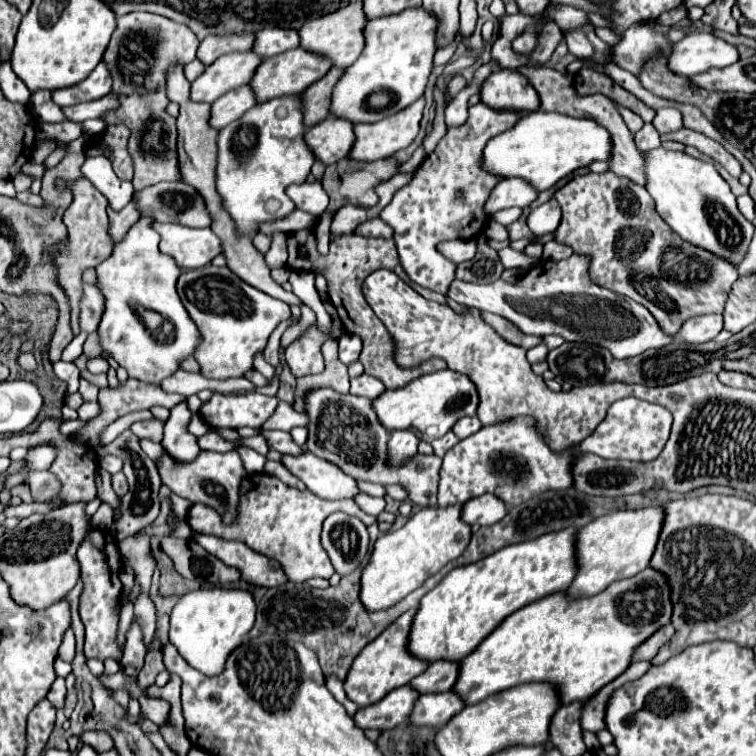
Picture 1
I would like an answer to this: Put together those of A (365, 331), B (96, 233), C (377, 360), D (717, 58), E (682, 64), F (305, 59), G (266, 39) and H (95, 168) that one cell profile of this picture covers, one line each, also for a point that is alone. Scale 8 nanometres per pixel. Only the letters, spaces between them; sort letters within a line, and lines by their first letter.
A C
B
D E
F
G
H

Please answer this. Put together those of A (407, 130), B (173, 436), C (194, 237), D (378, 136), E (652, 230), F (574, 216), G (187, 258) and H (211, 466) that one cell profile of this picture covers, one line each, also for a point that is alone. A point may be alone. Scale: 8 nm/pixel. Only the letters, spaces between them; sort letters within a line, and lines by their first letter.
A D
B
C G
E F
H

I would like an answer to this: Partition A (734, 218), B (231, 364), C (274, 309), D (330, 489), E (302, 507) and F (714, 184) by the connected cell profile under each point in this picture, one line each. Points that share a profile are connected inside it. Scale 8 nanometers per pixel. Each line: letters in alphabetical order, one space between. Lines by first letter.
A F
B C
D
E

